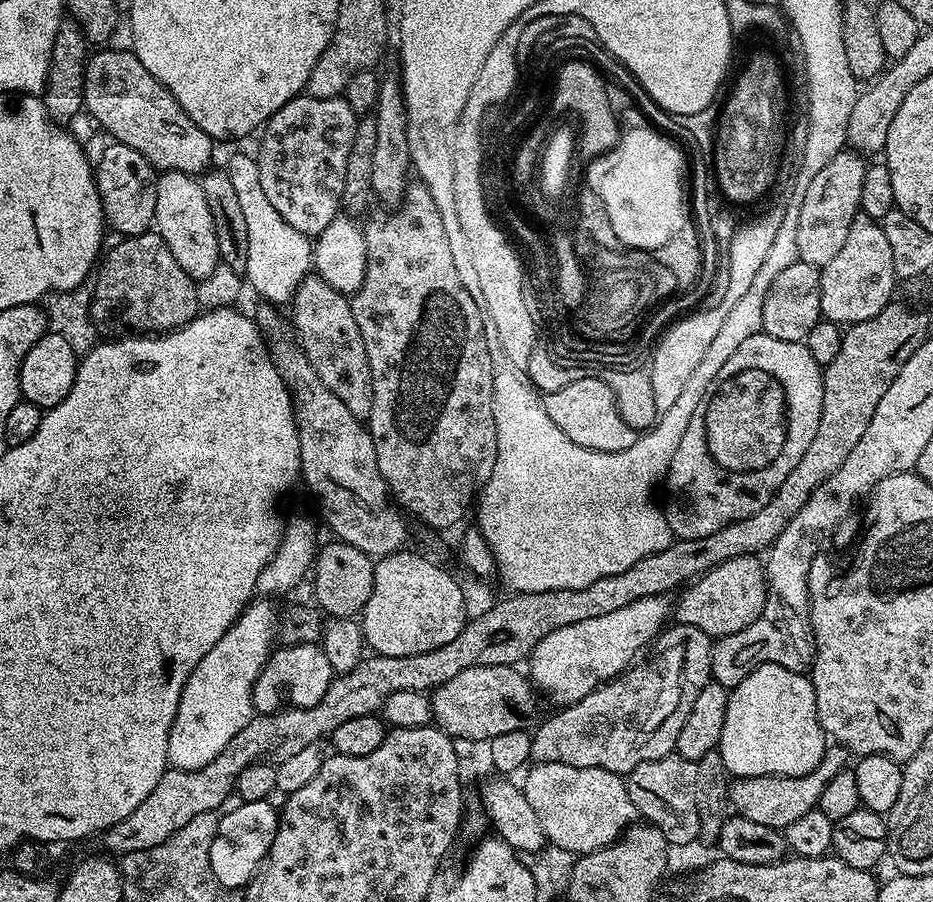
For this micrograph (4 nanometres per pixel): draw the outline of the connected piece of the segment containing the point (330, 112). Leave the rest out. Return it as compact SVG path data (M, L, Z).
M307 94L294 97L275 112L262 129L260 152L255 153L258 178L270 206L304 236L317 238L341 215L346 186L346 162L358 118L343 96L314 98Z

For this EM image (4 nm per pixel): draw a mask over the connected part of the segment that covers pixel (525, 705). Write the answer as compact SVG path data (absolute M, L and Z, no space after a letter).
M511 664L470 666L462 670L462 674L454 674L450 682L433 688L430 699L435 727L453 740L487 742L498 738L498 734L531 725L541 715L540 704L536 701L538 692L531 679L525 673L523 676L520 670Z

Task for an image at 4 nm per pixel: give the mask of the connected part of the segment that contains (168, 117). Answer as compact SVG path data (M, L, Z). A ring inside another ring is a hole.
M112 47L93 51L84 69L86 112L112 135L115 143L138 150L161 173L181 172L187 176L203 173L212 164L213 137L207 136L184 113L174 94L142 66L135 52L119 52Z

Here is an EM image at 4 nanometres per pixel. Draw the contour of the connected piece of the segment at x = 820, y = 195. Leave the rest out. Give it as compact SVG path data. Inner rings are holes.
M855 150L839 152L810 182L806 190L806 198L802 198L802 214L798 214L798 257L815 268L825 268L842 250L846 242L846 234L850 234L850 226L856 221L860 212L862 198L862 178L866 160Z

